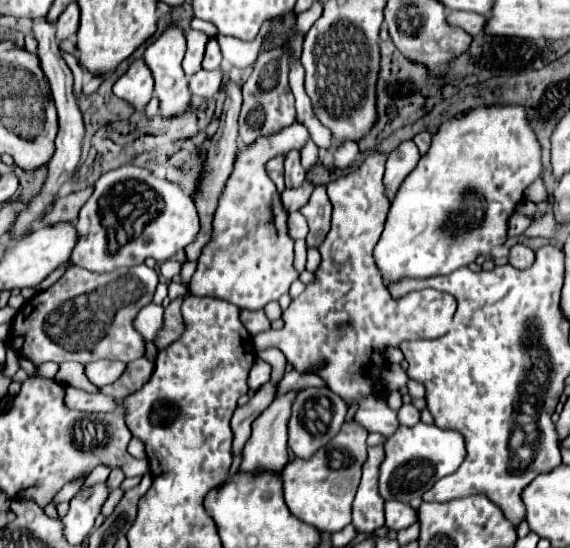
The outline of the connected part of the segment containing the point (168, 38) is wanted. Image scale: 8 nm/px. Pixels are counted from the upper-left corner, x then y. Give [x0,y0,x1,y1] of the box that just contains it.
[144,27,192,117]

